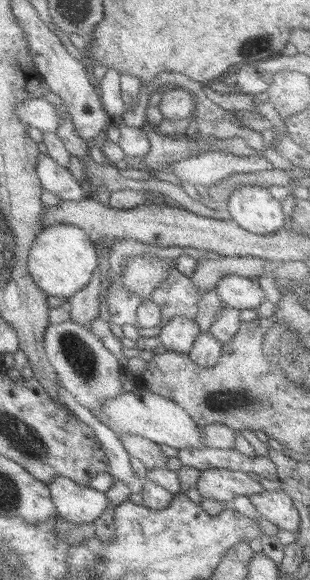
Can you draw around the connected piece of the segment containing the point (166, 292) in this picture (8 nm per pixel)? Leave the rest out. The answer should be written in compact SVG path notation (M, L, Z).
M176 266L169 267L163 280L152 290L149 298L145 299L152 300L159 306L162 314L161 323L150 329L138 327L140 336L157 337L163 325L174 316L195 321L202 293Z

